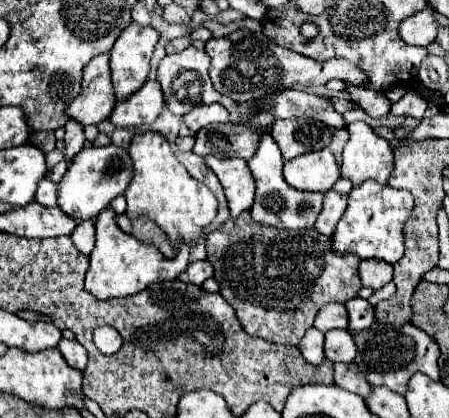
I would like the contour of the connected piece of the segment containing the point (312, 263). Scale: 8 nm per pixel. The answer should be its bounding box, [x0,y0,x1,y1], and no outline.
[207,213,361,345]

